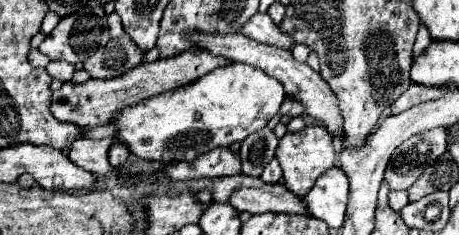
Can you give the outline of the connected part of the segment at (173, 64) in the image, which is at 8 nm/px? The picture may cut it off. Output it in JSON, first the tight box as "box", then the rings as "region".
{"box":[51,50,231,128],"region":[[[187,50],[183,54],[171,56],[171,58],[163,58],[157,62],[149,62],[149,64],[141,64],[137,68],[133,68],[127,74],[121,74],[117,78],[111,80],[87,80],[83,84],[73,84],[73,82],[65,82],[57,92],[53,92],[51,96],[51,114],[59,120],[59,122],[71,122],[77,124],[81,128],[85,126],[101,126],[101,124],[109,124],[113,112],[125,108],[125,106],[133,106],[145,98],[163,94],[167,90],[175,90],[181,88],[185,84],[191,84],[195,80],[199,80],[201,76],[209,74],[215,68],[227,66],[231,64],[229,58],[223,56],[213,56],[207,50]]]}

